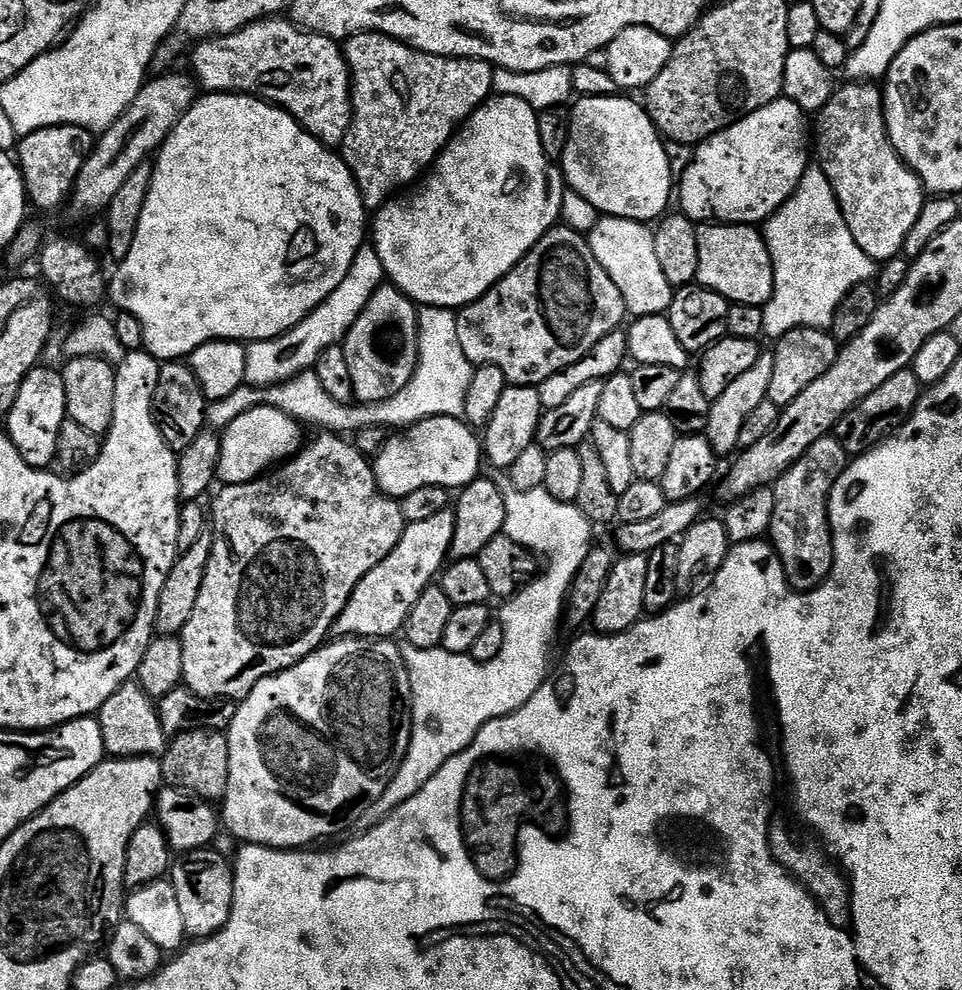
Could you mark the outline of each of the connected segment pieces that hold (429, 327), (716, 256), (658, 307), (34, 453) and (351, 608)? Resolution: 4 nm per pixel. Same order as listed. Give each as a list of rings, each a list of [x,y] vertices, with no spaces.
[[[424,306],[418,312],[418,366],[414,370],[414,378],[410,378],[410,382],[406,382],[404,389],[394,394],[394,398],[373,404],[343,404],[330,398],[326,390],[322,390],[318,374],[309,370],[299,372],[297,376],[281,384],[271,384],[265,388],[245,386],[234,390],[234,394],[229,394],[226,398],[211,401],[208,405],[207,423],[213,429],[223,430],[230,426],[230,422],[234,422],[234,418],[246,414],[246,410],[270,406],[290,414],[305,425],[313,424],[320,428],[316,430],[328,434],[355,434],[367,428],[403,430],[431,416],[463,417],[466,390],[470,386],[473,371],[473,364],[462,350],[462,342],[458,342],[456,312],[450,308]]]
[[[704,222],[697,227],[698,274],[702,288],[722,294],[732,304],[765,305],[774,290],[774,266],[761,229],[750,224]]]
[[[617,216],[597,219],[586,236],[594,258],[598,258],[598,266],[610,274],[610,282],[618,286],[618,294],[622,294],[625,309],[633,317],[663,316],[672,304],[674,289],[670,282],[666,282],[666,274],[658,262],[658,253],[654,250],[655,237],[655,231],[647,223]]]
[[[37,366],[26,374],[22,390],[18,390],[18,398],[6,417],[6,431],[14,446],[18,446],[18,454],[22,454],[29,466],[47,469],[55,461],[68,407],[63,375],[57,369],[55,372],[52,368],[44,367]]]
[[[445,510],[405,527],[398,546],[350,594],[331,635],[336,638],[392,638],[403,629],[418,598],[441,575],[452,551],[456,513]]]

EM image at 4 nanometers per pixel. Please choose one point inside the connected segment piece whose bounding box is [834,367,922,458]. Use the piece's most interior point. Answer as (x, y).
(879, 415)

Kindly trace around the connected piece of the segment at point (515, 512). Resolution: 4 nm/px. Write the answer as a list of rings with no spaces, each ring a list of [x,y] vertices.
[[[544,487],[525,492],[512,488],[505,491],[504,501],[506,502],[506,522],[503,535],[513,537],[521,546],[540,544],[541,554],[548,559],[548,573],[538,577],[533,584],[525,583],[515,596],[503,601],[504,609],[498,612],[498,622],[506,634],[506,642],[502,642],[502,654],[498,654],[498,658],[490,662],[478,662],[473,660],[471,655],[450,654],[444,651],[443,647],[418,650],[418,646],[410,646],[407,642],[400,644],[400,653],[410,674],[412,737],[410,746],[406,750],[406,758],[398,766],[390,786],[386,786],[382,798],[378,798],[378,802],[374,802],[370,810],[366,810],[362,821],[365,829],[373,828],[380,820],[389,816],[399,804],[418,794],[418,790],[422,790],[422,786],[426,786],[426,782],[430,782],[430,778],[434,778],[434,774],[438,774],[438,770],[446,766],[450,758],[454,758],[462,750],[466,750],[470,742],[474,742],[478,730],[486,726],[486,722],[509,716],[523,704],[530,702],[532,695],[541,688],[550,675],[548,659],[552,656],[552,639],[560,628],[560,616],[562,620],[565,615],[566,601],[572,591],[572,583],[580,572],[588,549],[593,547],[594,525],[583,516],[582,510],[576,507],[575,503],[567,504],[554,498],[554,494],[548,493]]]

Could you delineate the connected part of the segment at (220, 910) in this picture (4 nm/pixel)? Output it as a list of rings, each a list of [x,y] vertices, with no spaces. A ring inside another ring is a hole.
[[[209,846],[177,855],[172,861],[170,879],[174,894],[178,894],[188,936],[193,941],[213,936],[222,930],[222,926],[226,926],[234,902],[234,878],[232,864],[225,853],[217,852],[215,847]]]

